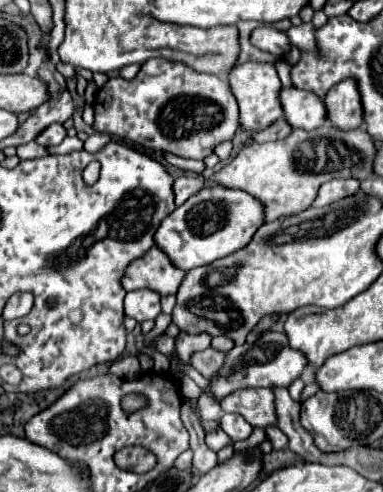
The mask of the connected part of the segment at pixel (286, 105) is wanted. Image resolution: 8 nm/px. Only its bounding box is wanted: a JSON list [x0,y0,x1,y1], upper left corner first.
[281,87,327,131]

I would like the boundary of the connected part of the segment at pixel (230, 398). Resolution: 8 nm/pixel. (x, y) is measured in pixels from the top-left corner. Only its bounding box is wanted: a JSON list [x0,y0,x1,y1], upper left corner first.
[221,389,275,427]

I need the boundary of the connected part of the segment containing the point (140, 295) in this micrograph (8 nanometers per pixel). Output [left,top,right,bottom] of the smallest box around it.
[125,289,161,323]

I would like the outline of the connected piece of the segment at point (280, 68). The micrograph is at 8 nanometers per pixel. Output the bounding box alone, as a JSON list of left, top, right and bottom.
[275,61,292,87]

